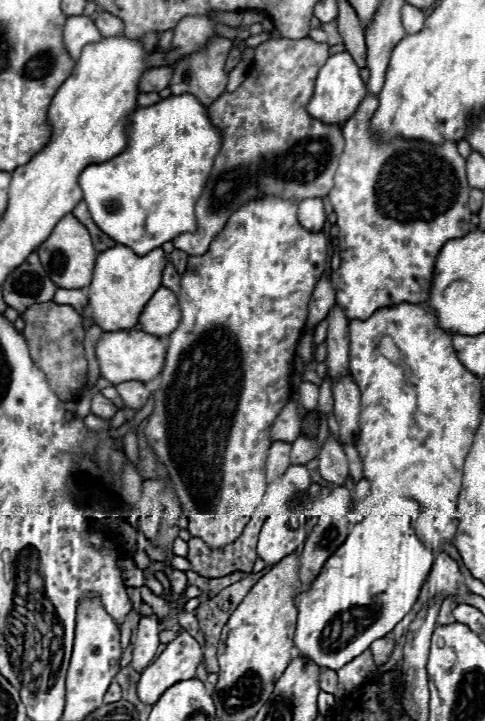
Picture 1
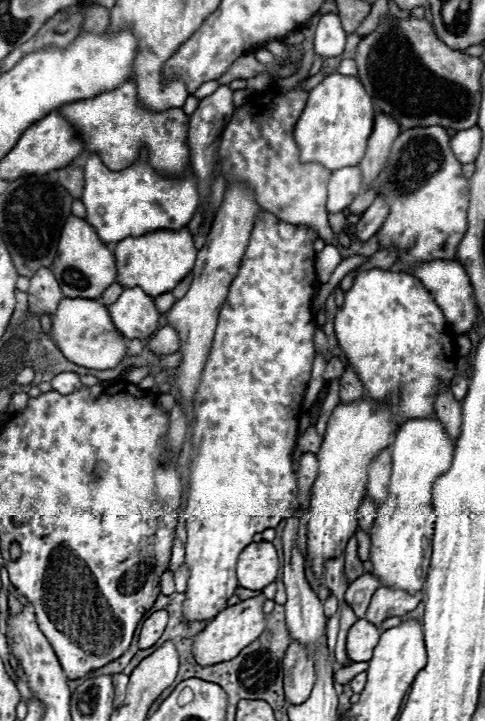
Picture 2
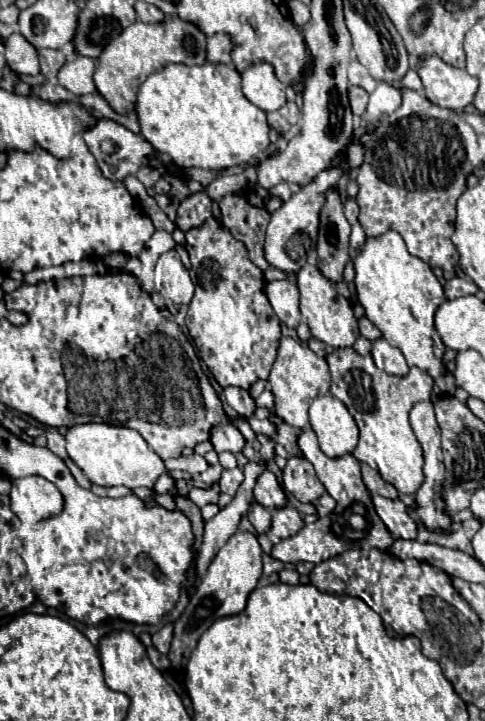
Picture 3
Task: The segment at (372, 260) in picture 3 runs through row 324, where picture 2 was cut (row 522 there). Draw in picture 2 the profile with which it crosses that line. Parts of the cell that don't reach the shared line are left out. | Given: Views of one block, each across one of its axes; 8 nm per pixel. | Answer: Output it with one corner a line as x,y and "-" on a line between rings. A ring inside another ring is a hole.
410,418
398,432
392,446
392,478
390,496
378,510
372,538
372,564
382,586
402,588
406,592
418,592
424,588
426,572
432,556
432,534
434,534
434,512
432,512
432,484
440,472
448,470
452,462
454,444
444,430
442,422
432,418

